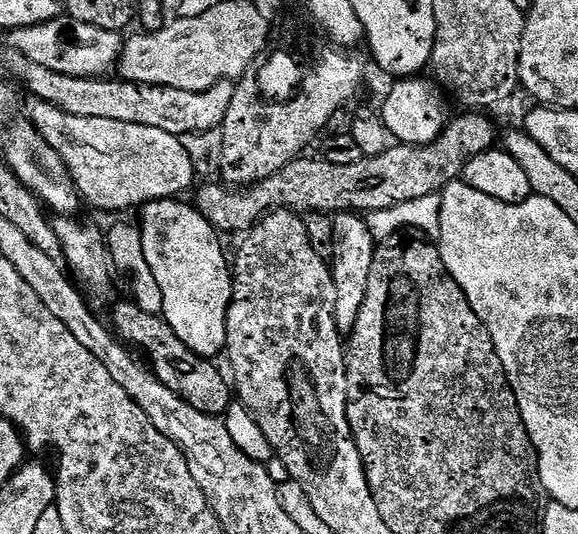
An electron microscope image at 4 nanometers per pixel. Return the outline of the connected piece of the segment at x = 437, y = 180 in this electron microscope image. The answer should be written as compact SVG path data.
M465 111L462 117L454 121L452 118L429 145L398 143L391 147L391 151L383 151L383 155L361 156L359 163L347 163L344 167L320 159L298 159L275 175L245 188L226 187L221 183L202 184L205 186L196 190L195 208L201 212L203 219L207 219L222 234L244 234L274 209L289 209L298 215L368 215L399 203L411 203L411 199L423 199L423 195L440 194L446 185L462 176L469 160L481 153L488 153L498 141L499 133L497 137L497 129L489 115L481 111Z

